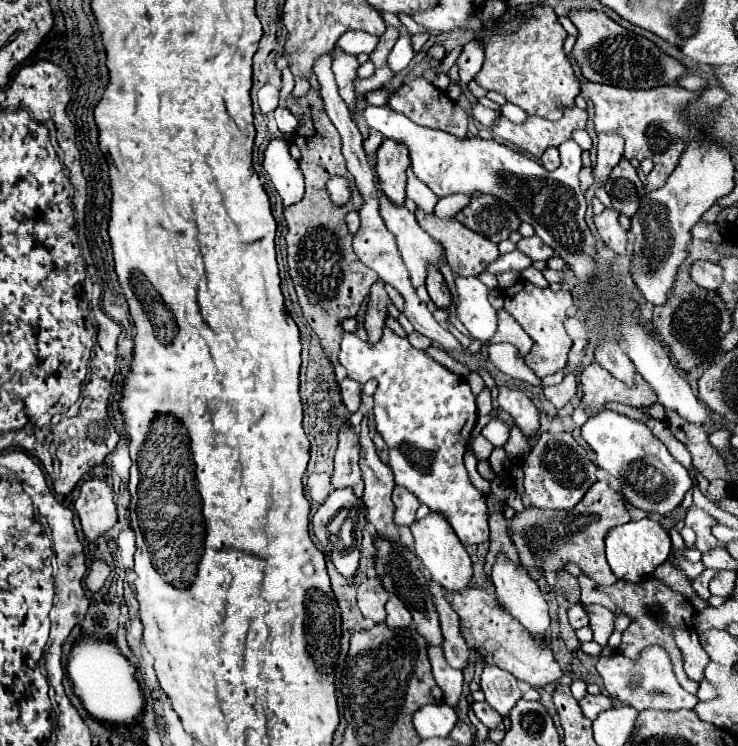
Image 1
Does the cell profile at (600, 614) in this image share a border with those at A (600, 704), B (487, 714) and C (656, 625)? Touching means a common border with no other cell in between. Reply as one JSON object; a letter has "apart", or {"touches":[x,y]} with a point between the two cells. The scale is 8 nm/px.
{"A":"apart","B":"apart","C":{"touches":[603,607]}}

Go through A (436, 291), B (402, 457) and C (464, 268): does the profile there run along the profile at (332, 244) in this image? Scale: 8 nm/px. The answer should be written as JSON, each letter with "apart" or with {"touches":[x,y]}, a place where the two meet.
{"A":"apart","B":{"touches":[339,346]},"C":"apart"}

